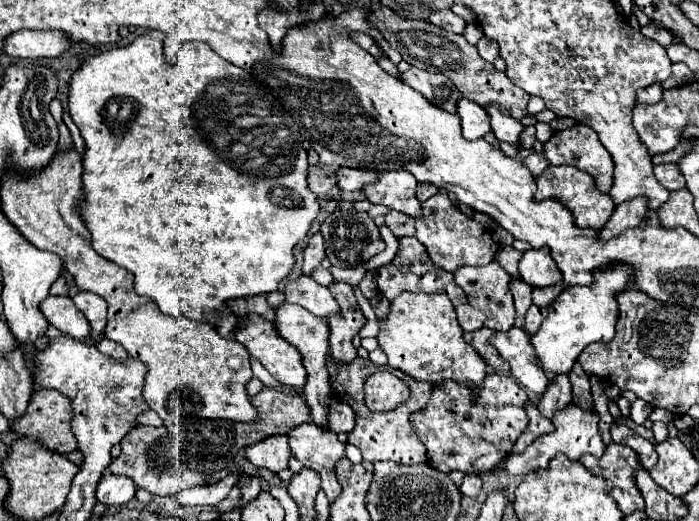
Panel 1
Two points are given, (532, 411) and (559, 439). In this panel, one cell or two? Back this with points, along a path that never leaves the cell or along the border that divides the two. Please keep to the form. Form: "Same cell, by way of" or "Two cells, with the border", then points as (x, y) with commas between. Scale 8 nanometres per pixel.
Two cells, with the border (511, 454), (523, 453), (535, 439), (538, 439), (541, 435), (552, 433), (554, 425), (550, 418)

